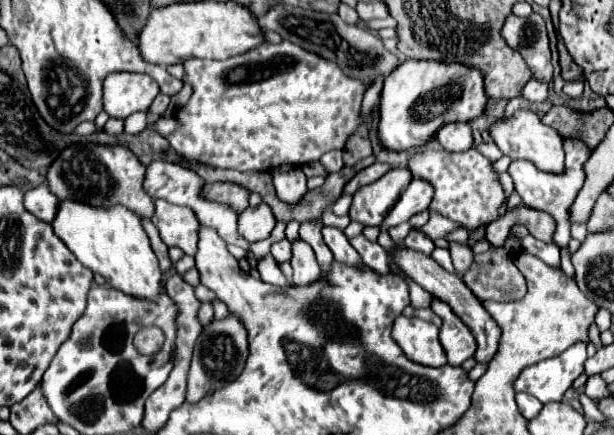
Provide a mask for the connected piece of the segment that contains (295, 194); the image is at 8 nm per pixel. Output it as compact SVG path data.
M301 166L275 168L275 172L271 172L271 176L273 176L273 186L277 190L277 196L283 202L297 204L303 198L303 194L307 192L307 178L305 178Z

